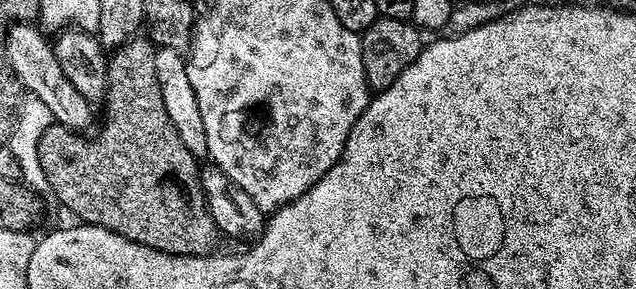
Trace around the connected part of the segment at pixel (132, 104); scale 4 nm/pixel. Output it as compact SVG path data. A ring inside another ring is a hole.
M134 37L108 56L113 79L129 79L129 91L113 91L113 139L109 139L109 147L113 147L113 159L105 159L105 155L101 155L101 147L97 147L97 159L93 159L93 155L89 155L89 147L81 143L85 135L60 125L49 126L41 132L41 139L37 143L38 157L49 179L52 194L57 194L58 201L73 210L77 218L74 220L90 227L102 227L114 235L127 236L128 242L138 243L151 251L182 257L205 257L210 254L213 242L219 239L219 232L209 206L205 204L205 195L201 192L198 164L183 145L171 117L167 115L156 76L157 50L152 39ZM132 223L137 227L149 228L130 233L129 226Z

